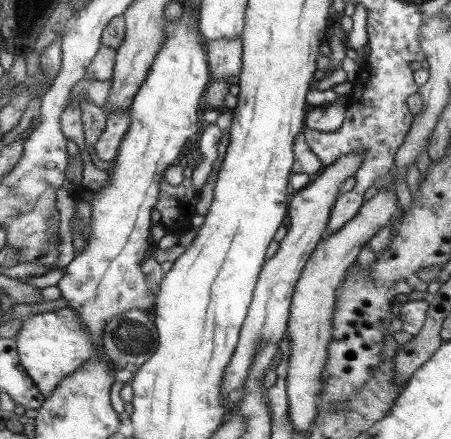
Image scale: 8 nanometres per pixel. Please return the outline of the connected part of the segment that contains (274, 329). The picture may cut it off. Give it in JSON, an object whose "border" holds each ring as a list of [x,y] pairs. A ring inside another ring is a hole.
{"border":[[[350,152],[342,156],[342,159],[336,160],[336,163],[325,166],[304,188],[295,192],[293,202],[289,206],[288,232],[282,242],[279,242],[278,253],[272,259],[268,258],[262,268],[256,291],[253,293],[253,303],[250,304],[245,324],[241,327],[237,350],[234,351],[234,356],[226,369],[225,382],[221,387],[223,404],[228,404],[228,394],[232,390],[244,386],[250,366],[254,362],[254,354],[261,343],[271,343],[278,347],[285,338],[298,280],[301,279],[302,272],[309,263],[314,249],[326,234],[333,206],[341,194],[342,183],[356,176],[358,168],[362,165],[362,159],[364,158],[360,152]]]}

